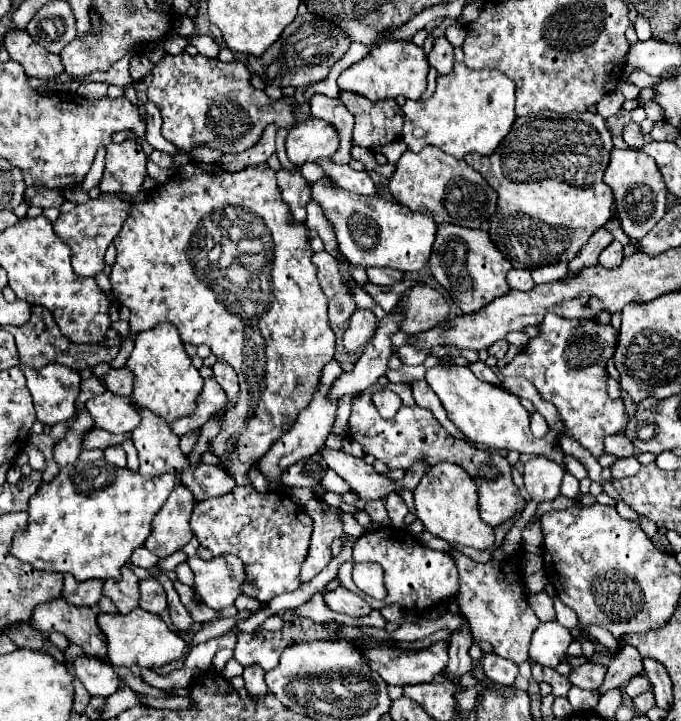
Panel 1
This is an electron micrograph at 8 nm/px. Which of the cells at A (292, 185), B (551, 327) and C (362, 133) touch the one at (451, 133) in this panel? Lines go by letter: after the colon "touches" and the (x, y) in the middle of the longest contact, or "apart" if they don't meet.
A: apart
B: apart
C: touches (402, 122)

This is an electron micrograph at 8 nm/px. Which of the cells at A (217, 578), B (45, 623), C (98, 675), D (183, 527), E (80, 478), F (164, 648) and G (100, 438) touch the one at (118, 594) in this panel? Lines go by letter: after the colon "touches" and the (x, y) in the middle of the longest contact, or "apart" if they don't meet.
A: apart
B: touches (111, 602)
C: apart
D: apart
E: touches (114, 578)
F: touches (128, 612)
G: apart

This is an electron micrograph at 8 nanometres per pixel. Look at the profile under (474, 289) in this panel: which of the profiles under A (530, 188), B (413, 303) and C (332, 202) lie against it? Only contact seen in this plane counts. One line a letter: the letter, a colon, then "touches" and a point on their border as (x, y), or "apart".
A: touches (499, 250)
B: touches (447, 295)
C: touches (431, 245)

